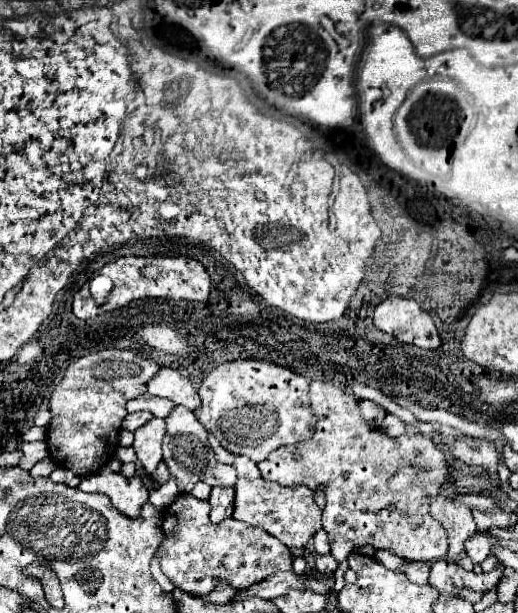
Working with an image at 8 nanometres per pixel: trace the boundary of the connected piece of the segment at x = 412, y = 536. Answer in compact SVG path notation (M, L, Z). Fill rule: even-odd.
M315 380L309 386L309 400L311 410L317 418L317 426L313 430L313 436L305 442L299 442L297 446L281 446L269 454L263 462L259 462L261 476L265 480L277 482L281 486L295 486L305 484L311 490L319 484L325 484L325 512L323 512L323 528L327 530L331 538L331 554L337 562L343 562L349 552L353 552L357 546L369 544L375 550L385 548L395 552L397 556L405 560L417 560L417 562L431 562L439 560L447 554L447 534L443 530L443 536L439 536L439 526L429 514L429 504L433 502L442 484L445 482L445 466L443 466L443 454L439 454L433 441L420 434L412 436L403 434L397 438L389 438L381 434L379 430L369 428L361 414L359 404L355 398L339 390L337 386L329 382ZM399 466L419 466L423 468L423 480L415 482L411 488L403 490L403 494L391 494L387 490L387 478L399 468Z

